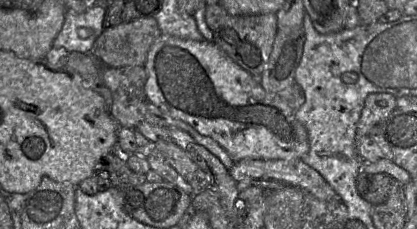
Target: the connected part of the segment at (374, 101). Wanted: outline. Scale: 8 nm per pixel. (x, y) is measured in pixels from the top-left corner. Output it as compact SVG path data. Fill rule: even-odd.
M387 93L369 94L366 97L357 124L356 143L360 138L369 135L375 125L386 119L396 109L396 100L395 96Z

